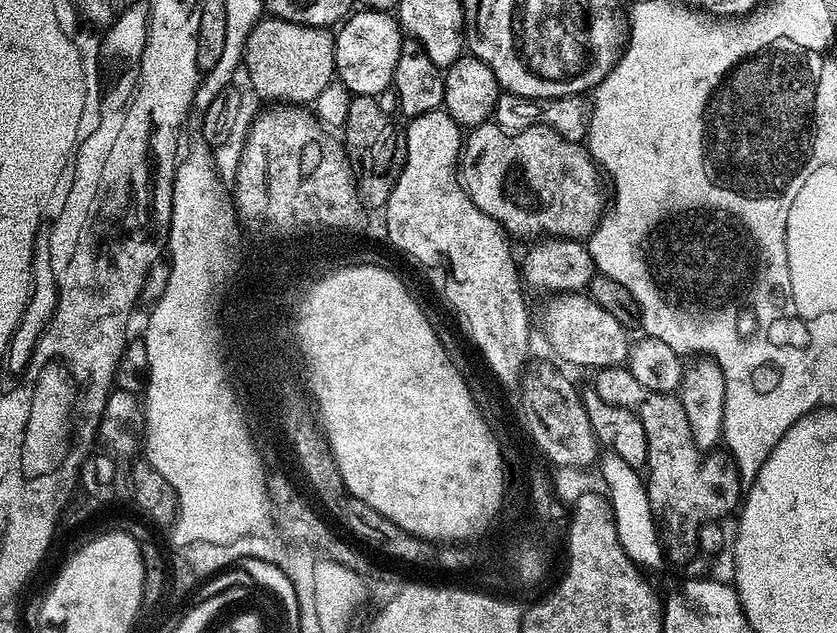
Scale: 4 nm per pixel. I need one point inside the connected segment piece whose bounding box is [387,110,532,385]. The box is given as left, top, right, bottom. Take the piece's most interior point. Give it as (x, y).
(430, 216)

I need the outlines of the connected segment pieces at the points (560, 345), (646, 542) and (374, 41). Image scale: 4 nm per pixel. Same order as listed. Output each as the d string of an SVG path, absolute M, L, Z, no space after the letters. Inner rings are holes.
M570 294L556 304L552 317L548 320L548 340L552 348L568 364L577 364L580 368L618 368L630 356L628 344L629 329L614 318L614 314L606 314L602 306L598 306L587 294Z
M610 451L603 453L599 468L601 474L604 475L605 482L608 483L606 495L612 506L616 523L616 537L622 550L637 566L644 570L656 568L660 563L665 563L666 556L662 551L661 537L658 535L656 515L653 514L650 506L645 477L637 469L626 466L626 462L622 462L622 458L618 458L618 454ZM656 532L658 537L656 537Z
M388 10L353 11L339 25L336 38L336 76L353 96L375 96L392 88L394 66L402 43L400 21Z

